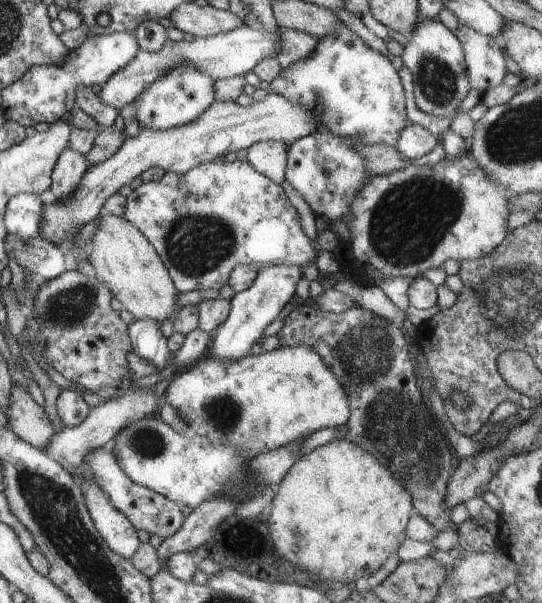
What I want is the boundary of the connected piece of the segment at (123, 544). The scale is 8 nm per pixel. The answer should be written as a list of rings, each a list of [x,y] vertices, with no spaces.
[[[84,474],[82,476],[81,489],[85,505],[98,534],[110,550],[132,560],[141,545],[137,530],[123,512],[112,506],[107,494],[96,483],[88,480]]]

